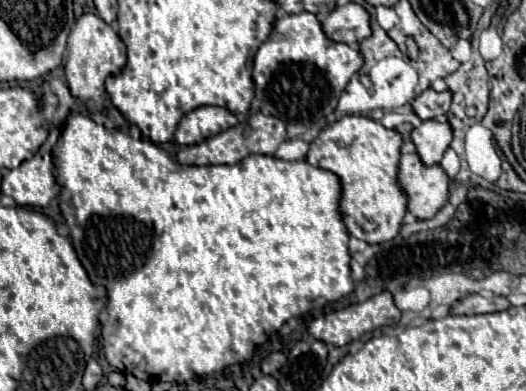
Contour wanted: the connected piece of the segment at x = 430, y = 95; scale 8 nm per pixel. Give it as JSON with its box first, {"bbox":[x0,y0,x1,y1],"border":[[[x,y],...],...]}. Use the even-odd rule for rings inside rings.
{"bbox":[412,89,452,121],"border":[[[426,89],[414,99],[412,109],[422,121],[426,121],[426,119],[434,119],[438,115],[444,115],[450,109],[450,101],[452,101],[450,91],[436,93],[434,89]]]}

